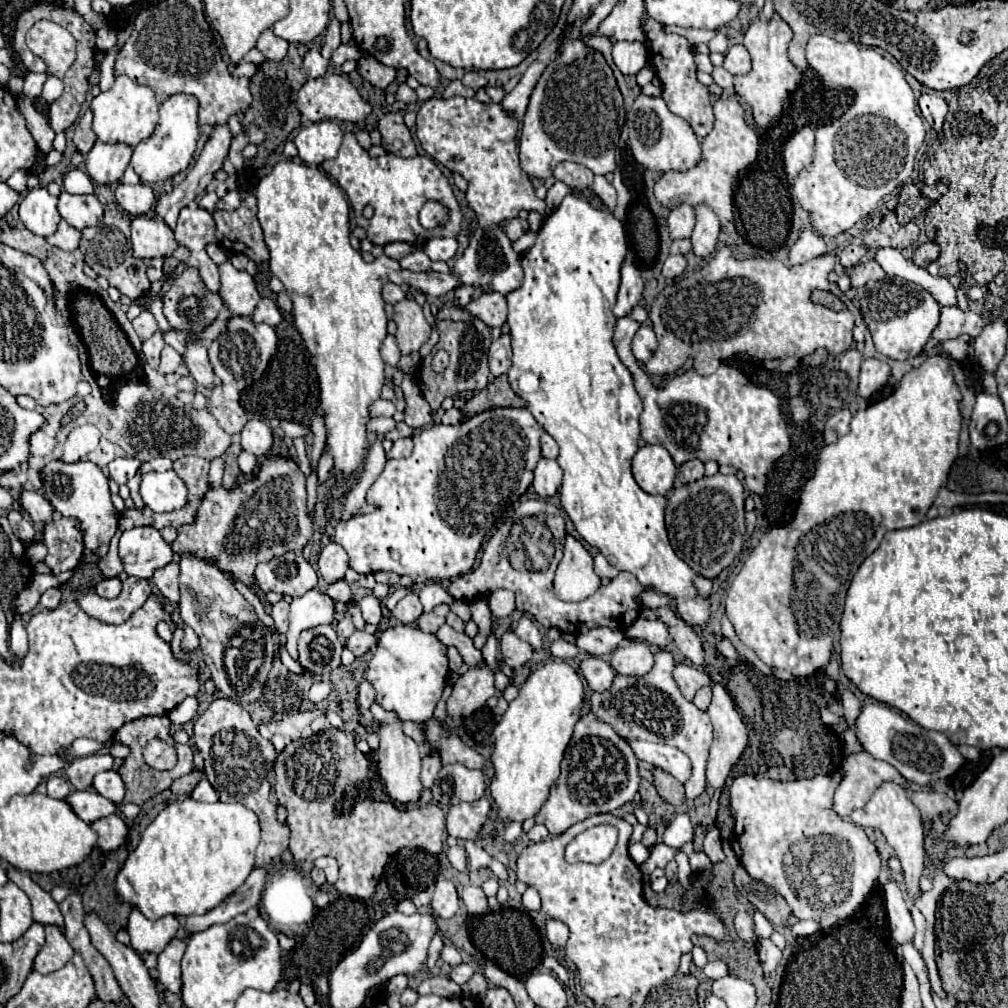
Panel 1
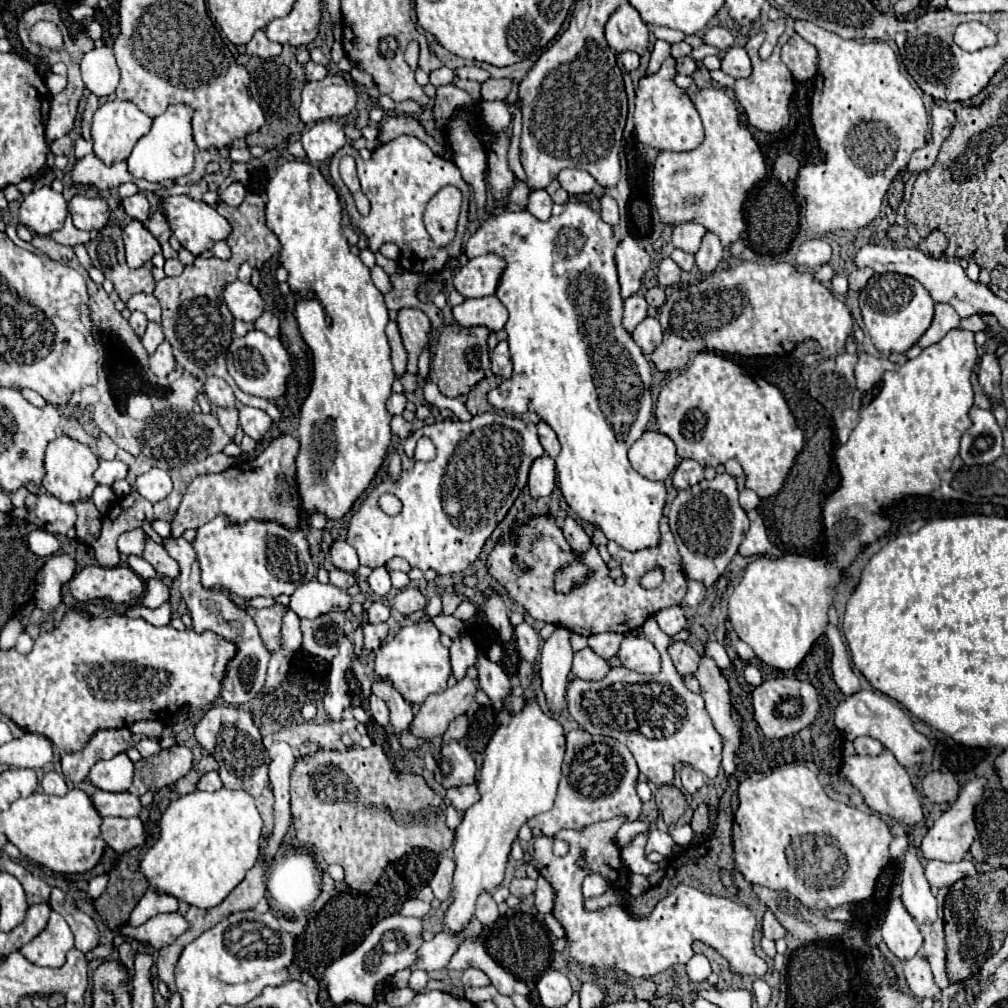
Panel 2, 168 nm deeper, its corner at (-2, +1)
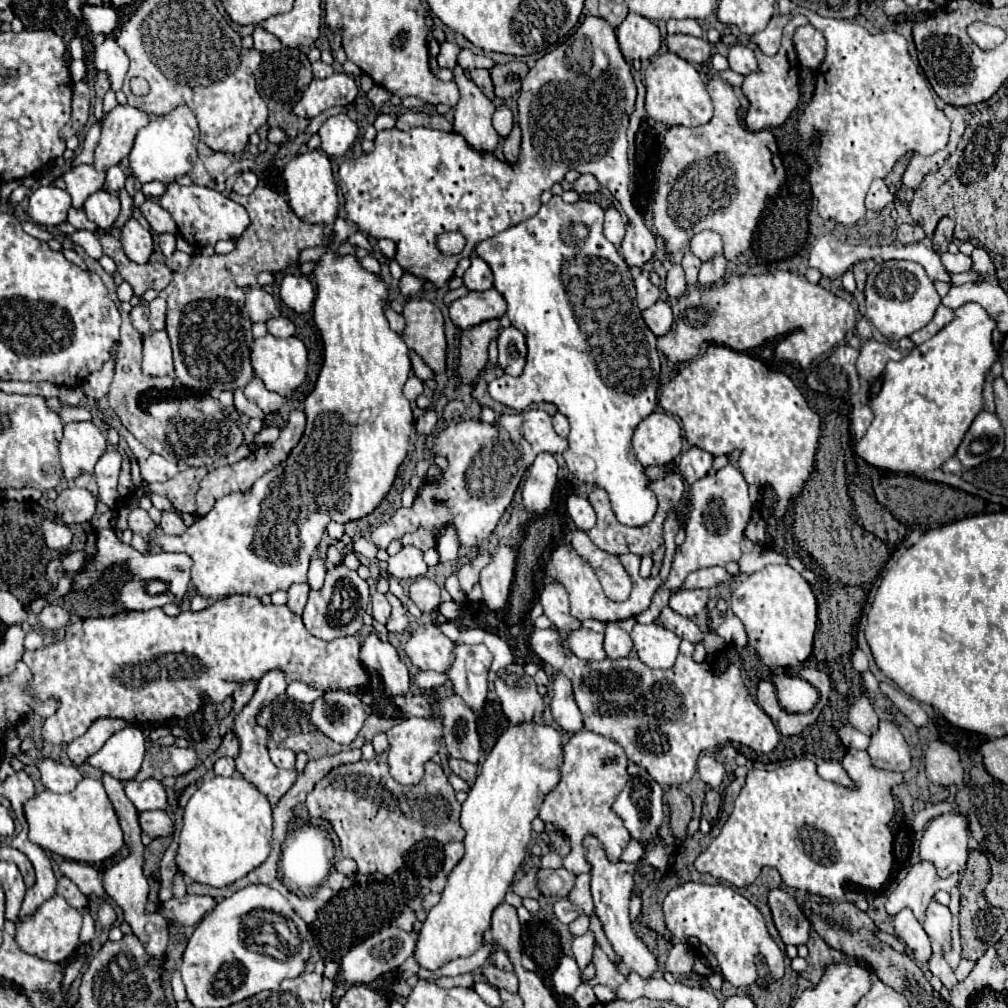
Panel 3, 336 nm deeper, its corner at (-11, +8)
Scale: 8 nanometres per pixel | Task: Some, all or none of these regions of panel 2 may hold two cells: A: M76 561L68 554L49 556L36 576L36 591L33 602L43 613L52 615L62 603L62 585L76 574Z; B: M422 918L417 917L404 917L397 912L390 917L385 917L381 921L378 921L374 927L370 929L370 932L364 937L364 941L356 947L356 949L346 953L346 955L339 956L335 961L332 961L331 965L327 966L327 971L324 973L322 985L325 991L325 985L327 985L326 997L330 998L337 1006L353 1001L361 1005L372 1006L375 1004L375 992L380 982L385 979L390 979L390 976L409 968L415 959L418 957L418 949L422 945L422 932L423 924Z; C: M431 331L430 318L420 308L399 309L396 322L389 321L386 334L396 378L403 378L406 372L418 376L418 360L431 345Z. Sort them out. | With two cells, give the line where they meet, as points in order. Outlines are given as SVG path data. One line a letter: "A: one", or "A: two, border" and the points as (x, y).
A: one
B: one
C: two, border (396, 322), (407, 357), (406, 371)

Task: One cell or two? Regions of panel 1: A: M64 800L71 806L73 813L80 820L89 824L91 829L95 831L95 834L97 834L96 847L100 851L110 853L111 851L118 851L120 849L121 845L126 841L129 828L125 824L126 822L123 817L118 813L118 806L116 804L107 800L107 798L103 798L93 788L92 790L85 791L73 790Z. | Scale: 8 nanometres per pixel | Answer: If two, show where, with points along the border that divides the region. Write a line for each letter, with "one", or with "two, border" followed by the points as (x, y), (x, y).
A: two, border (117, 813), (99, 817), (89, 824)

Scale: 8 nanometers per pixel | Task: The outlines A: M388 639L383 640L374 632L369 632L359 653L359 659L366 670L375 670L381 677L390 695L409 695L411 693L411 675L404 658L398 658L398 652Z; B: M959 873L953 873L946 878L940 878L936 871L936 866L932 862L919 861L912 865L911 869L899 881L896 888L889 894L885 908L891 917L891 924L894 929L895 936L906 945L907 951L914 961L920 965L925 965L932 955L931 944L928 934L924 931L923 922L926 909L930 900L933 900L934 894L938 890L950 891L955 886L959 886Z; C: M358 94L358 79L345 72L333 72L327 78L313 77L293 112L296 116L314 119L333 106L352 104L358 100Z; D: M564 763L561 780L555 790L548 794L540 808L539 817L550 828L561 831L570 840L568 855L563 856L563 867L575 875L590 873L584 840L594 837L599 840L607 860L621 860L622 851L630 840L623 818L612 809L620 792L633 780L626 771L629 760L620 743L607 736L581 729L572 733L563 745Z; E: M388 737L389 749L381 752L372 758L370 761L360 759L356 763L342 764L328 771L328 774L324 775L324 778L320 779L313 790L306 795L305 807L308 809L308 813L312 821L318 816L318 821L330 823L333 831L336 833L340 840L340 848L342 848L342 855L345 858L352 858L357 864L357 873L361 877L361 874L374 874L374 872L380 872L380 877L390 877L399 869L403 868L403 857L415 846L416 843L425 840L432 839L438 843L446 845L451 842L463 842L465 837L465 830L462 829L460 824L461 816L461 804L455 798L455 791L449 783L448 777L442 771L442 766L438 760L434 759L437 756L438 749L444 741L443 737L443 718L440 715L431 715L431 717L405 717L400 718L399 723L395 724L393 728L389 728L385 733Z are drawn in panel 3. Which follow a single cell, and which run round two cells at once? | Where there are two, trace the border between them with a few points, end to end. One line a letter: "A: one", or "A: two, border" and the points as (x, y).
A: one
B: two, border (891, 917), (903, 907), (907, 907), (922, 923)
C: one
D: one
E: two, border (387, 750), (389, 773), (405, 784), (417, 782), (422, 776), (423, 766), (433, 759)

